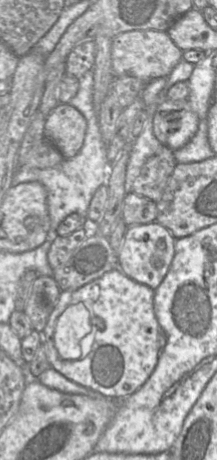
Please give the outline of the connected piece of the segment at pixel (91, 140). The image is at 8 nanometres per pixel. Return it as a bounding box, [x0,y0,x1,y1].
[36,70,110,232]

